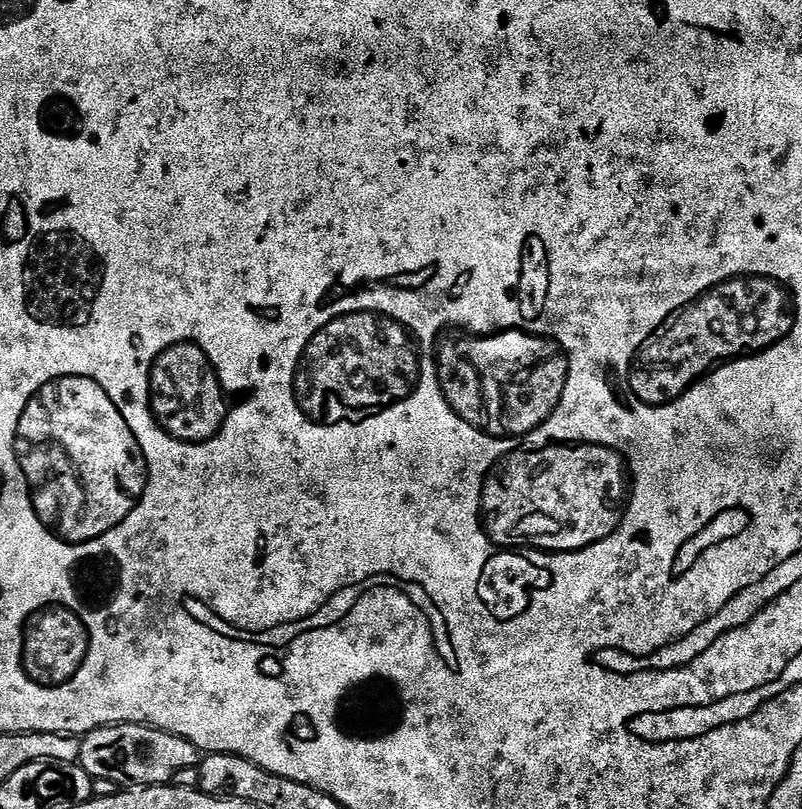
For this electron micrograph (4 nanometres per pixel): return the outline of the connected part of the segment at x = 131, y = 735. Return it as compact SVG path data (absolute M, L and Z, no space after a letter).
M109 724L80 740L78 762L96 782L117 786L168 786L178 770L197 767L201 759L200 749L186 742L186 738L149 728L147 724Z

